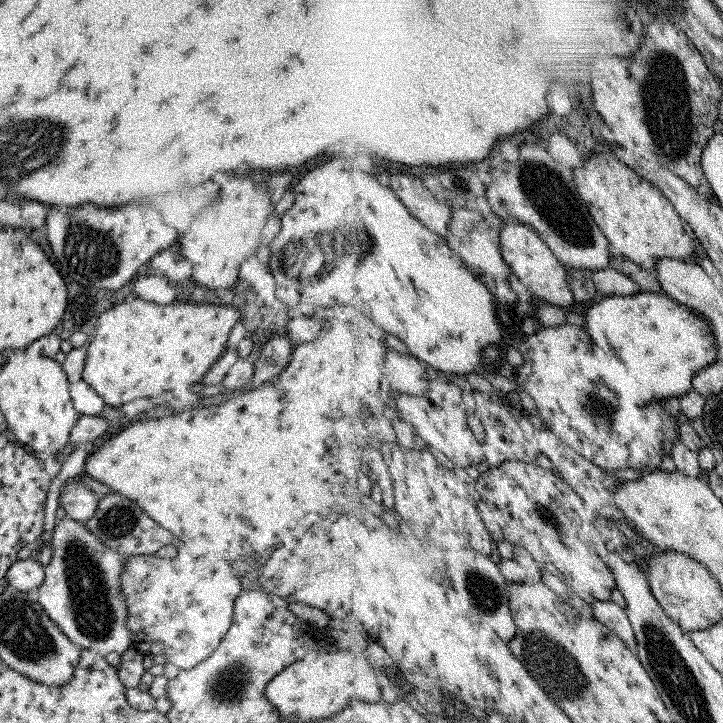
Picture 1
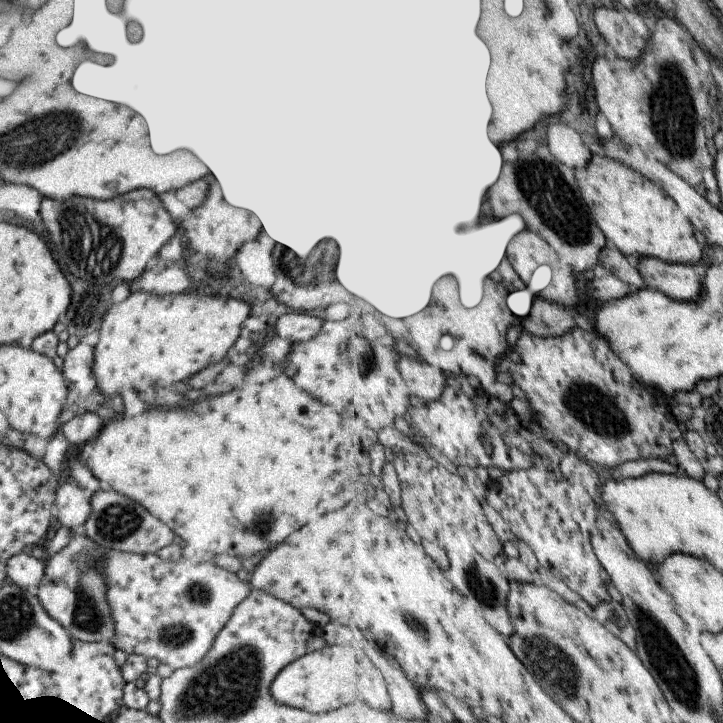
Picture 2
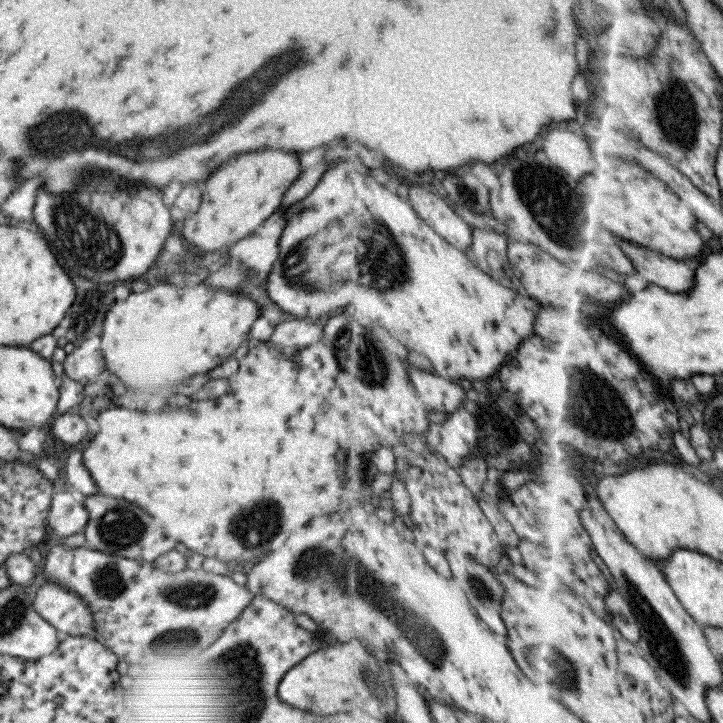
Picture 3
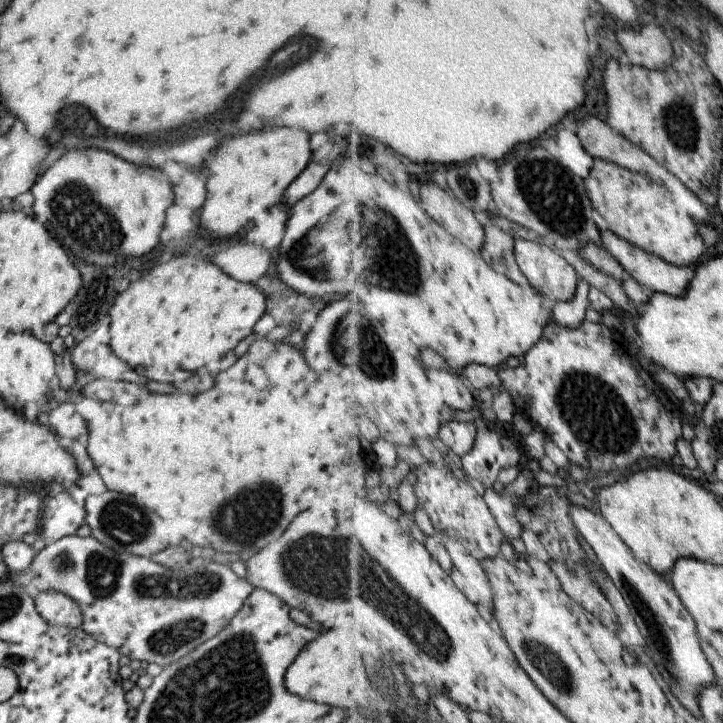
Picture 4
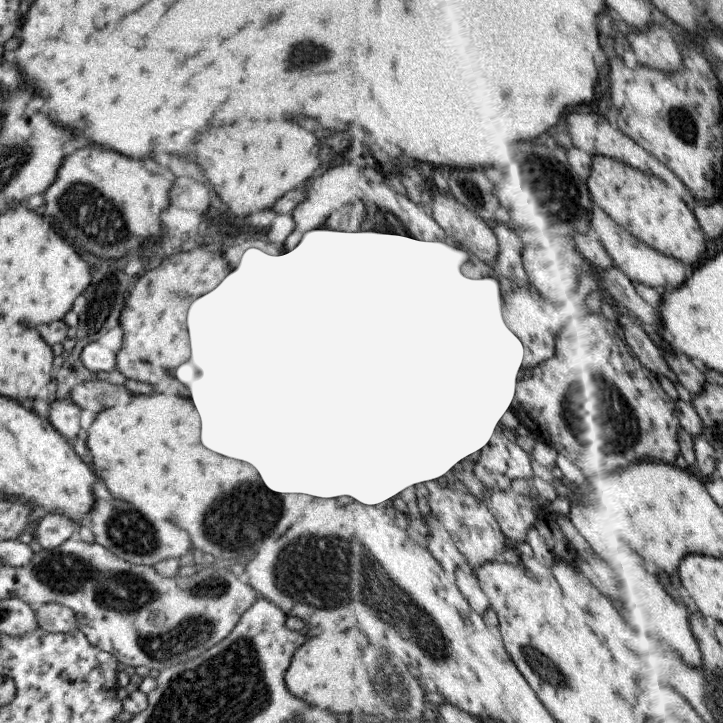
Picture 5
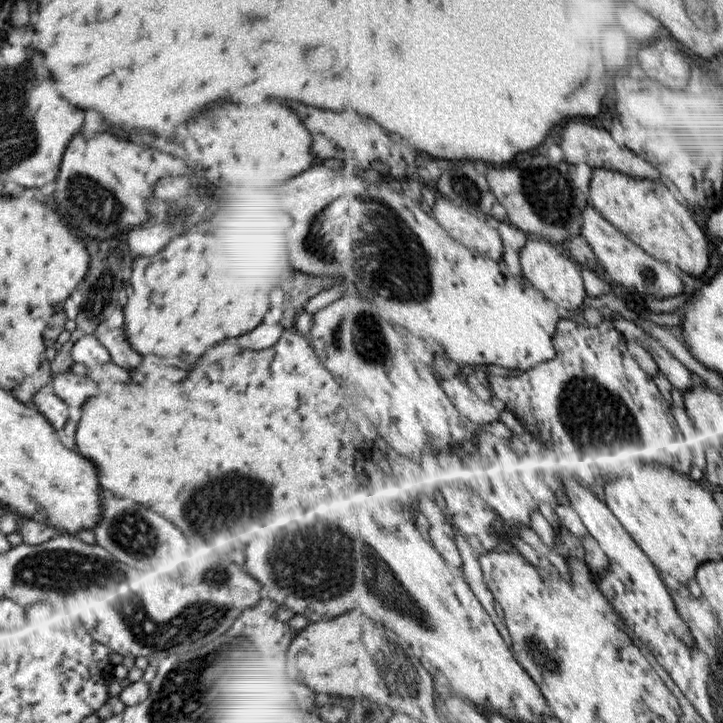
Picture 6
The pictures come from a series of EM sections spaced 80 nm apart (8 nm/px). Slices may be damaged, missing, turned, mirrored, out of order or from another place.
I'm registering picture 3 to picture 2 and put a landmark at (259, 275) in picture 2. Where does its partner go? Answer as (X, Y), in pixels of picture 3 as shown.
(258, 281)

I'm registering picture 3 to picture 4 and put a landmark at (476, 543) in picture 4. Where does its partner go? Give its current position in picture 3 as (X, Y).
(475, 549)

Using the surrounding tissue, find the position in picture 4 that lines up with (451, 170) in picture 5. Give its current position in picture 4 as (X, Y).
(449, 164)

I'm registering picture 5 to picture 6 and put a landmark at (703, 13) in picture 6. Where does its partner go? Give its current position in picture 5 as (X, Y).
(706, 6)

